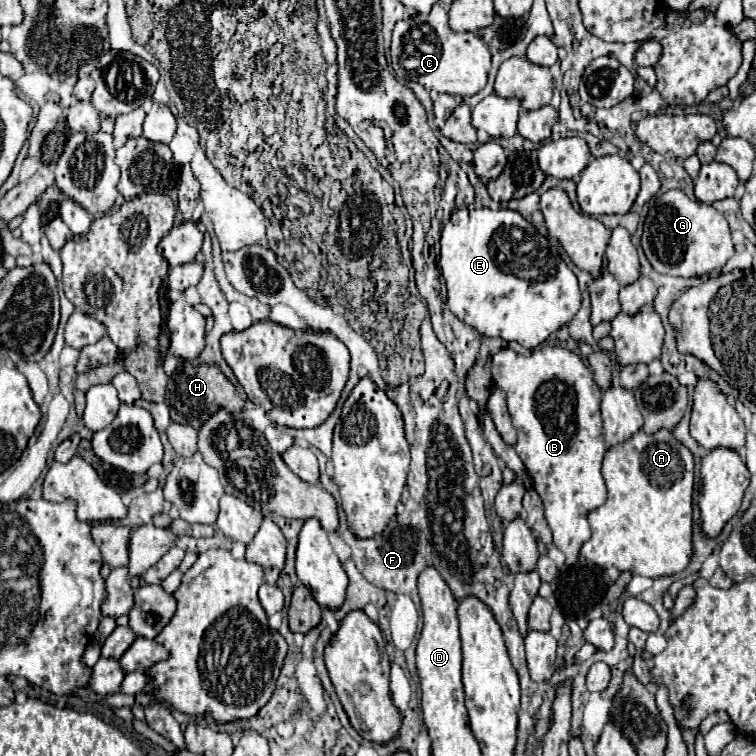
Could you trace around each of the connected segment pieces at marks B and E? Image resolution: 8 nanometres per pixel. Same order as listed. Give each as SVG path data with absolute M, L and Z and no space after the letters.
M544 346L534 350L530 356L518 354L510 348L500 350L492 358L492 378L496 386L502 388L508 396L508 412L512 426L518 432L514 450L524 462L532 478L532 486L544 502L546 522L552 530L554 546L566 556L562 570L568 570L568 566L574 566L578 562L580 546L590 538L590 526L586 520L590 510L606 502L606 484L602 478L602 460L606 452L600 418L602 392L598 390L592 370L584 364L584 360L562 346Z
M460 208L452 212L450 222L442 228L440 268L448 288L448 308L460 322L474 328L482 336L500 336L514 340L524 348L538 348L552 332L568 324L580 308L580 290L576 274L566 266L560 254L550 250L548 238L514 210Z

